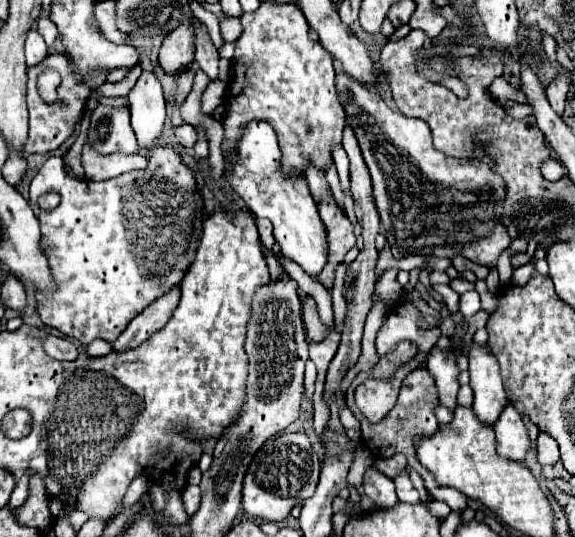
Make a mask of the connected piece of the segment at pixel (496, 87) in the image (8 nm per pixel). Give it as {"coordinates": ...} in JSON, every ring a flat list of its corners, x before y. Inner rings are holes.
{"coordinates":[[503,77,496,78,490,85,490,93,501,105,511,100,516,103,526,104,527,98,521,89,511,87]]}

